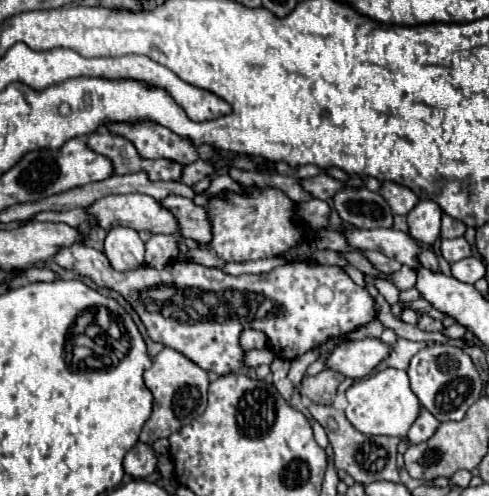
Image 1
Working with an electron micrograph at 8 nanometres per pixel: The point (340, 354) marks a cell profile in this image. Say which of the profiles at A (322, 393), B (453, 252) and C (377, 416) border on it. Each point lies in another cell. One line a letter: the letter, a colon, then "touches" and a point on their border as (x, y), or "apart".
A: touches (335, 371)
B: apart
C: touches (364, 377)

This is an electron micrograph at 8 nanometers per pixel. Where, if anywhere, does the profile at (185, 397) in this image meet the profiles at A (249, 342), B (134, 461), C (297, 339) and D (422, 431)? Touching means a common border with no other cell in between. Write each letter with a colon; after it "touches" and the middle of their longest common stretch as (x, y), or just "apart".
A: apart
B: touches (145, 442)
C: touches (187, 357)
D: apart

